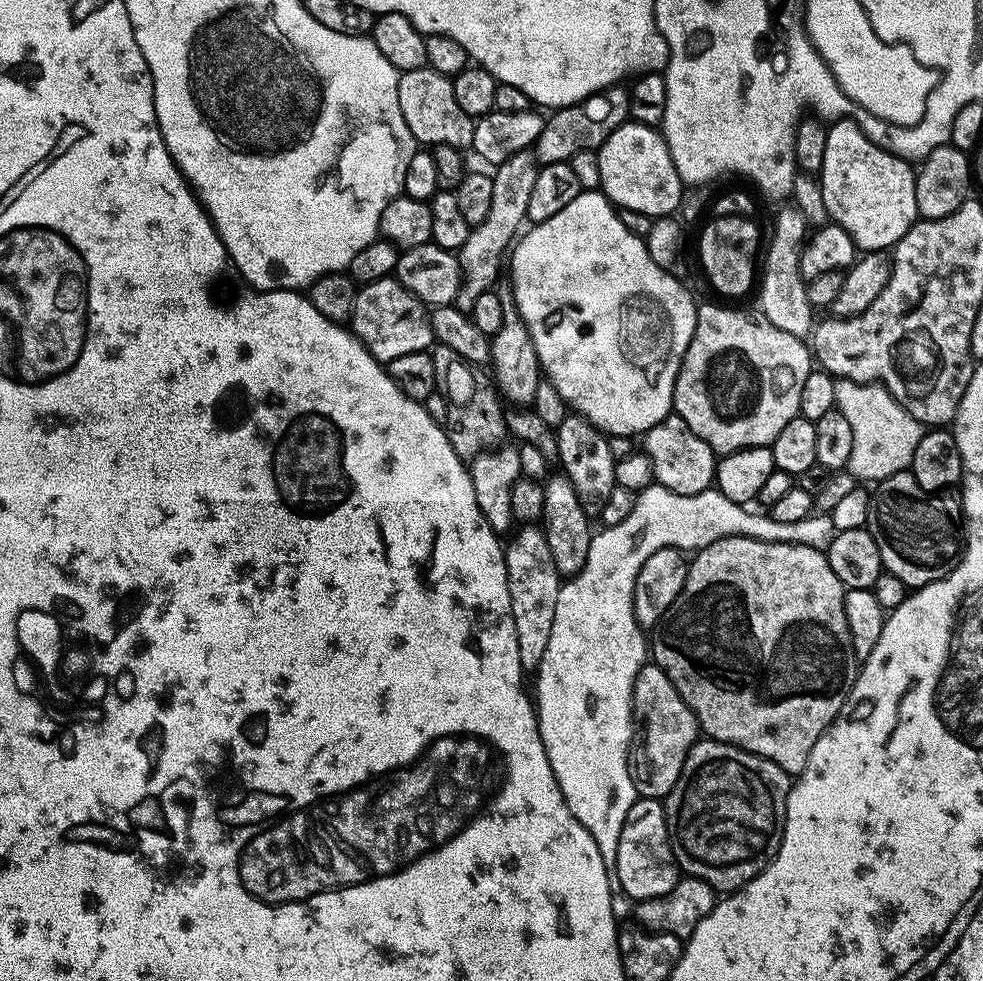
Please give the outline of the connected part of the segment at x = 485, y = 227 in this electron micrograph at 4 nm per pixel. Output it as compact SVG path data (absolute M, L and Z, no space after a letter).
M528 150L516 152L510 158L506 158L506 162L495 165L491 173L494 198L490 198L490 214L486 214L483 222L469 231L466 242L458 250L462 279L460 293L456 295L454 304L460 311L471 313L474 298L478 298L478 294L489 291L495 285L492 283L500 272L500 263L503 260L505 263L506 253L513 247L518 233L528 220L530 193L534 190L537 171L538 161Z

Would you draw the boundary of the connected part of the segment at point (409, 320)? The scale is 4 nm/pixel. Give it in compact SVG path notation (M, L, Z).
M392 276L363 285L357 291L350 328L369 354L381 362L402 358L402 354L428 352L434 344L429 309Z

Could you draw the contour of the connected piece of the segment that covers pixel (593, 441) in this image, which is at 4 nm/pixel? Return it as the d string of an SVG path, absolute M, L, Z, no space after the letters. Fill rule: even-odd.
M570 414L566 418L566 422L562 422L562 426L554 429L556 433L556 441L558 442L558 464L561 464L563 475L574 486L574 490L578 494L578 502L582 504L582 510L586 512L590 518L598 518L602 514L602 506L606 506L606 501L610 499L610 490L617 488L615 482L615 466L617 461L610 454L610 446L608 445L608 436L603 432L599 432L588 419L584 416Z

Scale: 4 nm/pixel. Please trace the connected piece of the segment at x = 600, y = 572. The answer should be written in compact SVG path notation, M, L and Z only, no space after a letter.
M714 486L702 490L698 494L674 494L674 490L666 490L665 488L660 492L651 492L648 487L644 488L638 493L634 510L630 510L630 515L627 518L618 522L618 526L601 527L593 535L590 542L590 554L586 554L586 566L582 566L582 570L576 576L565 579L558 590L558 606L554 610L554 627L550 630L550 646L546 646L546 654L542 654L542 662L535 673L535 676L537 675L536 696L534 692L536 719L540 722L542 746L546 750L546 758L550 758L550 770L554 770L554 778L562 790L562 798L566 802L566 806L570 806L570 814L574 814L574 818L578 818L578 822L582 822L582 826L586 826L586 830L590 830L590 838L594 838L594 842L598 842L598 851L602 853L602 862L609 870L615 869L618 858L618 838L622 838L622 826L626 822L626 814L630 814L630 806L634 806L634 802L638 798L636 787L632 781L632 768L630 763L628 764L628 747L632 744L632 720L634 721L632 690L637 674L650 656L650 644L646 639L645 629L641 628L639 622L634 618L633 608L634 582L638 570L642 570L642 562L646 562L646 558L650 558L650 554L654 554L654 550L658 550L661 546L675 546L681 550L689 550L688 548L699 550L710 546L710 542L718 542L724 536L745 536L751 540L761 540L762 542L801 544L826 550L837 533L836 527L832 524L831 515L828 514L813 514L807 516L802 522L774 522L771 514L759 516L756 512L748 511L752 510L738 502L730 502L730 498L726 498L726 494L722 494Z

